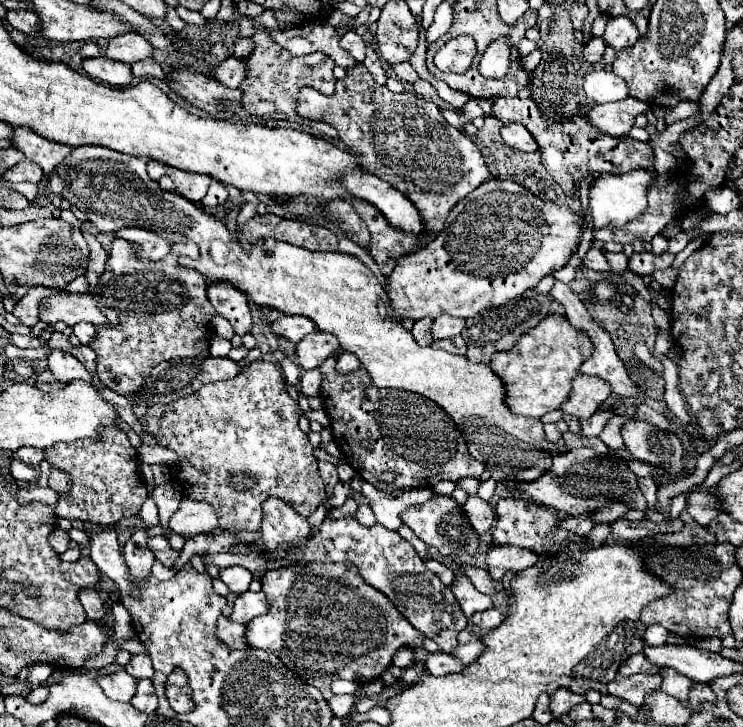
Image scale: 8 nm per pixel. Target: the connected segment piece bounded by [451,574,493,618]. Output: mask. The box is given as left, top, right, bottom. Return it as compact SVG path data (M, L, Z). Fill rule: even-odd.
M461 574L455 578L451 590L453 590L453 594L455 594L455 598L467 618L471 618L475 612L487 610L489 606L493 608L491 596L477 592L477 588L473 588L473 584L469 584L469 580L465 580L465 576L461 576Z

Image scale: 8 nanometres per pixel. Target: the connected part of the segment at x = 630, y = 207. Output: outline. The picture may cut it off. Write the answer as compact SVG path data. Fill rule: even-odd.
M643 168L627 174L601 174L597 180L593 180L589 188L589 214L593 228L623 228L627 222L641 216L641 212L645 212L647 208L647 192L653 182L655 176Z

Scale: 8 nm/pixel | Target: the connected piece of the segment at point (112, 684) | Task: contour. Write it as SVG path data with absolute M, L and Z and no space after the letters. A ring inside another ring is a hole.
M113 672L107 676L99 676L97 682L103 688L103 692L113 700L131 702L135 694L135 680L127 672Z

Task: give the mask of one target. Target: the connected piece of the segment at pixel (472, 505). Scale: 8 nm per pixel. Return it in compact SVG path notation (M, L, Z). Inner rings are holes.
M475 494L475 496L469 496L463 506L465 506L463 510L465 510L471 526L479 534L485 534L487 530L493 528L493 524L495 524L495 512L493 512L493 506L489 502L485 502L483 498L479 498Z

